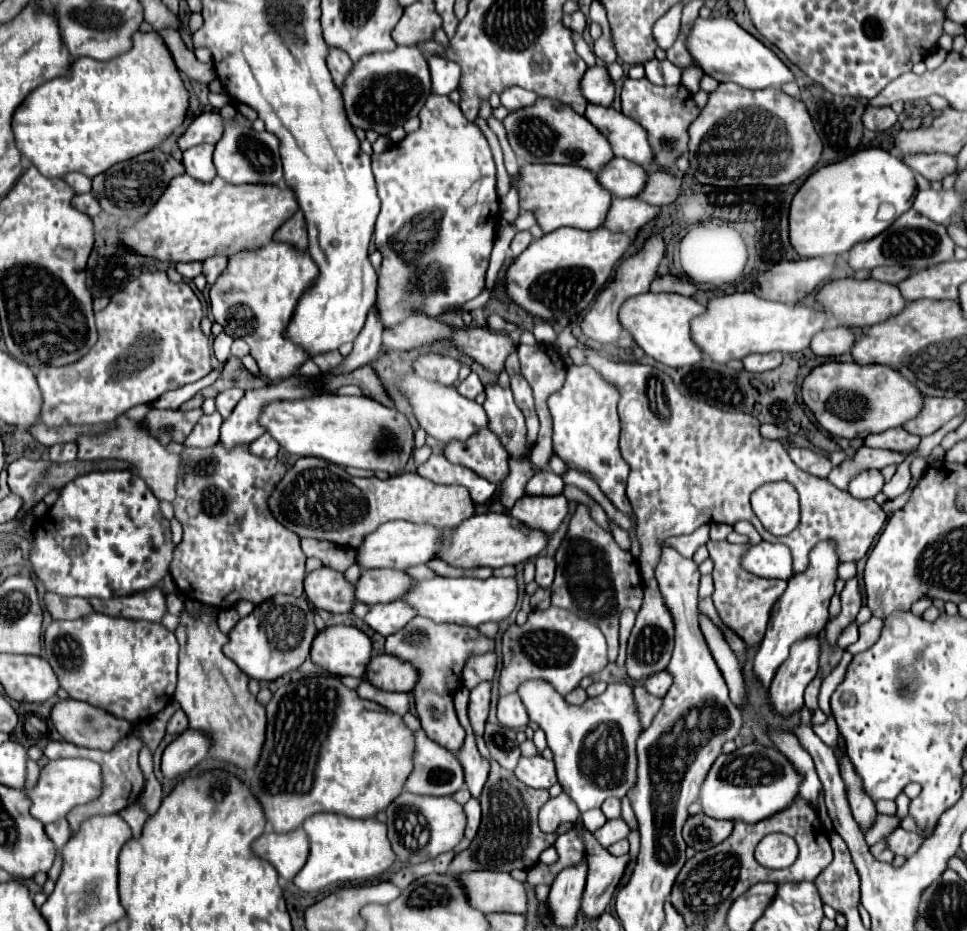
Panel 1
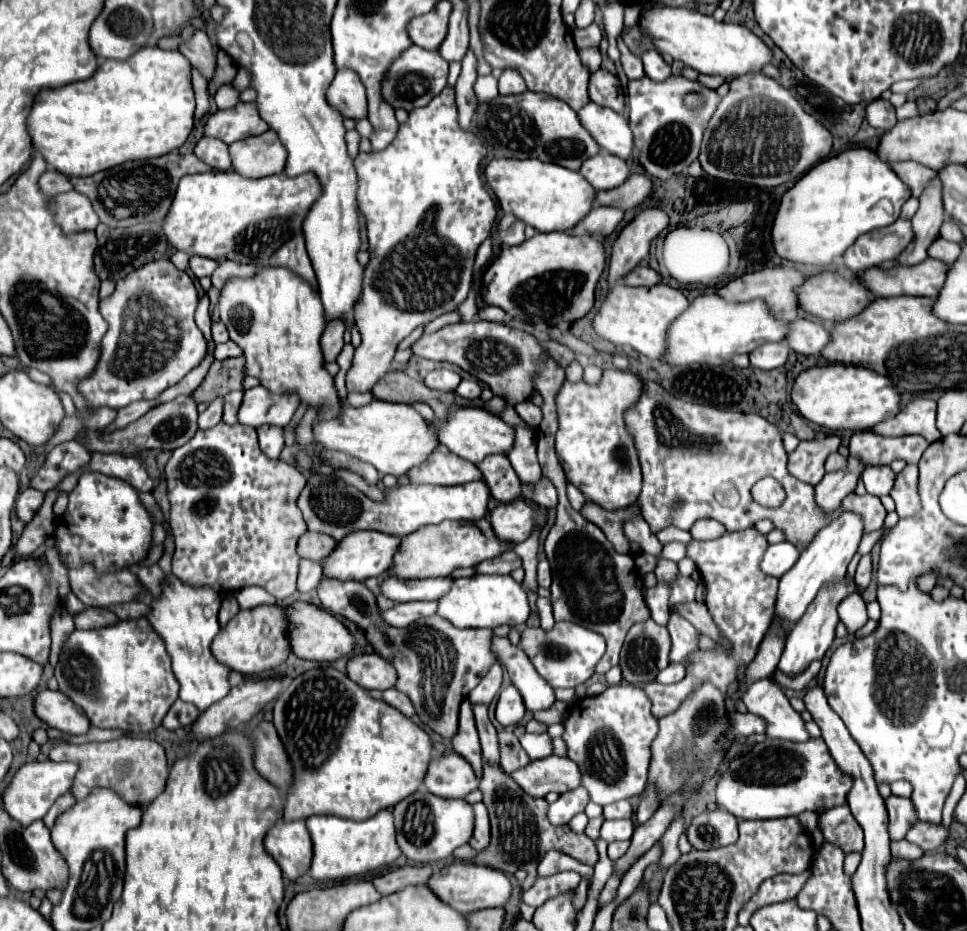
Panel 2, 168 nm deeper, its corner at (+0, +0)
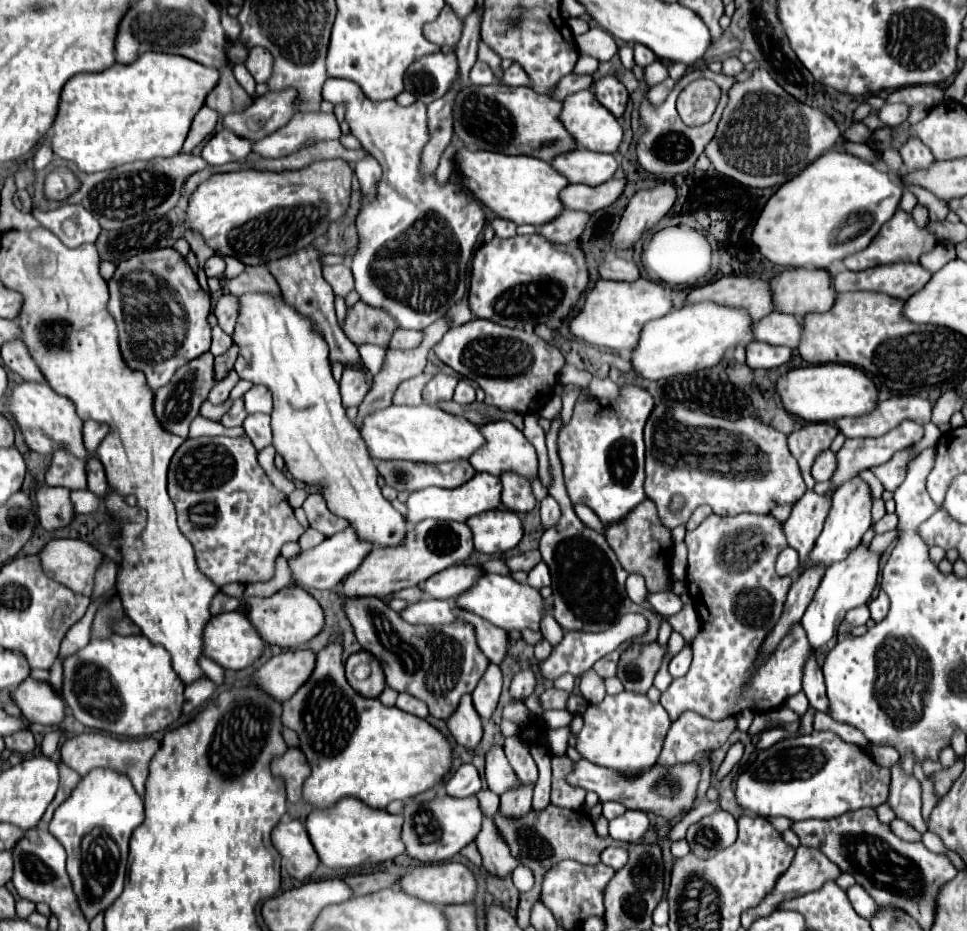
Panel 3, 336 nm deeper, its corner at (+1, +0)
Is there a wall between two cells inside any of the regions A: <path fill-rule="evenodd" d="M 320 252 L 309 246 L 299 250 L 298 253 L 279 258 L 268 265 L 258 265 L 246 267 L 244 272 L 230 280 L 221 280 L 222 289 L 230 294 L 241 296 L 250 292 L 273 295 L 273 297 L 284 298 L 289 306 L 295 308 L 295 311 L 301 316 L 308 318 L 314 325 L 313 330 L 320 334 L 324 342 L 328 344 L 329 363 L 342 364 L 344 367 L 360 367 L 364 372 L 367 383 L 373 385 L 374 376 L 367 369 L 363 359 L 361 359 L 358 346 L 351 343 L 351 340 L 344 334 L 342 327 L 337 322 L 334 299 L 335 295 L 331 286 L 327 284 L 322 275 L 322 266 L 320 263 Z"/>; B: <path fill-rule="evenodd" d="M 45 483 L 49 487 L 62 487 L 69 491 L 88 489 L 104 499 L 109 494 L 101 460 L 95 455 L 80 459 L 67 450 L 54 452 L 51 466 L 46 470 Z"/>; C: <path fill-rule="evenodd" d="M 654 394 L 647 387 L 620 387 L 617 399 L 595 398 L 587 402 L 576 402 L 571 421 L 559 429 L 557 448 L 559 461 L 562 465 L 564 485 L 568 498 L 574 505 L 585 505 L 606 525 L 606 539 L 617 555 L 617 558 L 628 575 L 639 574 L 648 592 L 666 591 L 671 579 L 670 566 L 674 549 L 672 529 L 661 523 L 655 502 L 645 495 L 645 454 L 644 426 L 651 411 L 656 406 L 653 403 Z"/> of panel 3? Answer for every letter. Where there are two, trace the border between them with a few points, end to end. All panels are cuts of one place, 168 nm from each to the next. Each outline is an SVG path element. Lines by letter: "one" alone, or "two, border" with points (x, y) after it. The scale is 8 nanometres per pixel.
A: two, border (267, 266), (278, 283), (281, 295)
B: two, border (85, 460), (84, 465), (88, 488)
C: two, border (645, 496), (620, 522), (617, 521), (606, 525)

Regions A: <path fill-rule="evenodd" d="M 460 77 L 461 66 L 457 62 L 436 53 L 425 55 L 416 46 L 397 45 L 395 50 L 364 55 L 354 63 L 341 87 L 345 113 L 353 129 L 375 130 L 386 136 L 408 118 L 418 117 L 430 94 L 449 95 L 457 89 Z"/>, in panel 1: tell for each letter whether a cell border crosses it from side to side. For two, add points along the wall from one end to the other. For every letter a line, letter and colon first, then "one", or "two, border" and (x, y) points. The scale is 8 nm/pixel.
A: two, border (427, 55), (426, 59), (432, 92)

